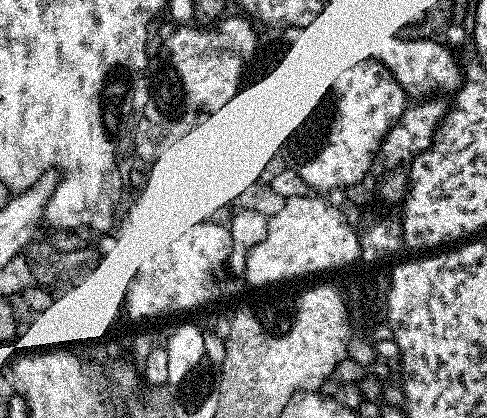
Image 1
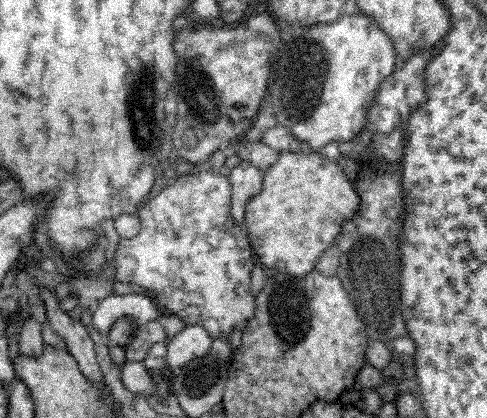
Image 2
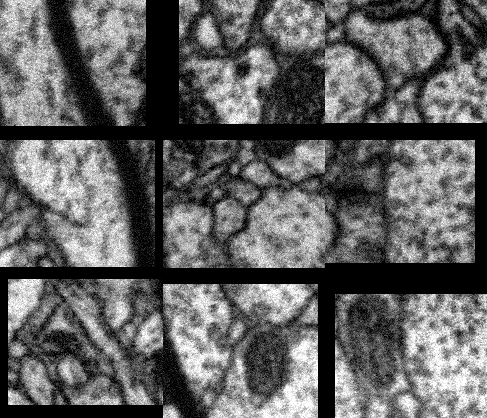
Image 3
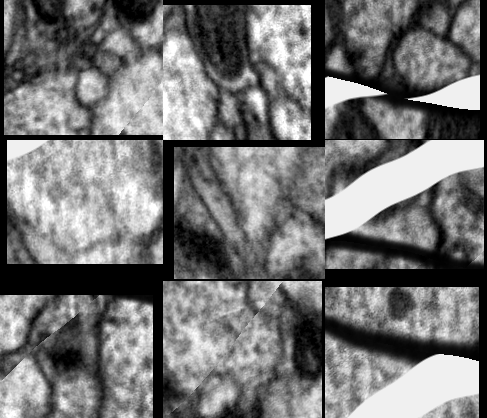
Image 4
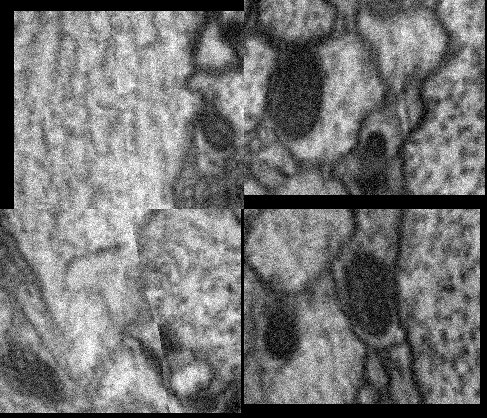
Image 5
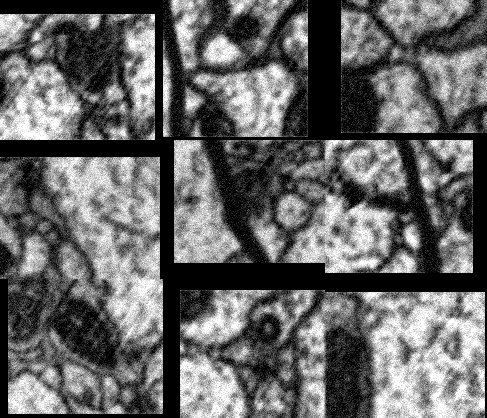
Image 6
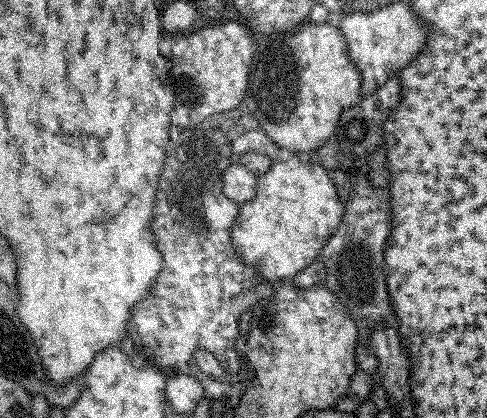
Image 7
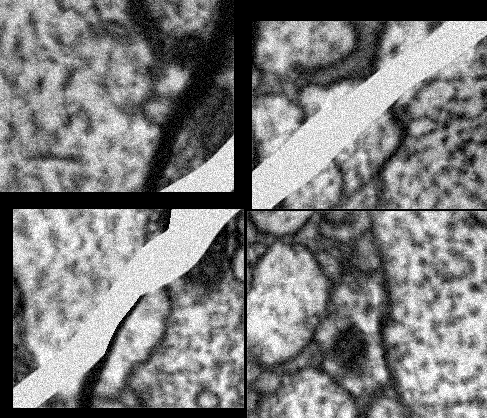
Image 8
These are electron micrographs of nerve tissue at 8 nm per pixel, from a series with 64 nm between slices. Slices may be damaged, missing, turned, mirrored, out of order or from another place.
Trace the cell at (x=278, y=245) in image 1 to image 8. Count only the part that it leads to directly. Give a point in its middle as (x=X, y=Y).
(x=273, y=318)

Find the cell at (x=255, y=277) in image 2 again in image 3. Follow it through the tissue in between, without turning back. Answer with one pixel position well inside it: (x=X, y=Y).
(x=238, y=331)

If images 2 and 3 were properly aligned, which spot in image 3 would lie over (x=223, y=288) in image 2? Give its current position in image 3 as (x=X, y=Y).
(x=194, y=336)

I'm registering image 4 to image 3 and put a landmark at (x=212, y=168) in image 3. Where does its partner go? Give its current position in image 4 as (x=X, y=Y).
(x=74, y=38)

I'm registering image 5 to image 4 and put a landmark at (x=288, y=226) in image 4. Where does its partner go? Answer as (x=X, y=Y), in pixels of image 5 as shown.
(x=118, y=352)

